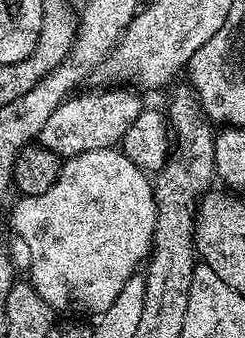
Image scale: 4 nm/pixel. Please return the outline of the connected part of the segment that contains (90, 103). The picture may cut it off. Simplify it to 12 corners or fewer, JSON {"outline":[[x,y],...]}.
{"outline":[[129,87],[55,107],[40,148],[68,159],[120,146],[143,110]]}

